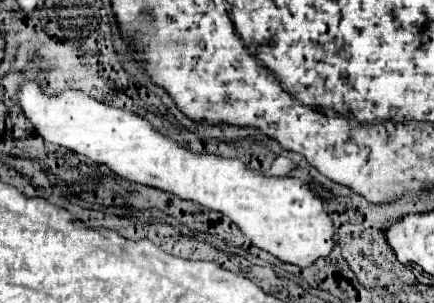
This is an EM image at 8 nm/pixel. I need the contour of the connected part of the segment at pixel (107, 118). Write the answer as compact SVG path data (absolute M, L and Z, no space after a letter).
M28 81L22 85L22 89L18 93L18 103L44 141L62 145L74 153L90 157L92 161L104 163L116 175L120 175L128 181L156 187L156 189L174 193L182 199L196 201L202 207L208 207L212 211L224 213L242 229L242 233L250 239L250 243L254 247L272 253L282 263L292 263L292 265L298 265L304 269L304 267L310 267L316 259L328 257L330 251L334 249L334 233L336 233L334 223L328 217L324 201L318 195L318 191L314 189L314 185L310 183L310 179L298 179L298 177L272 179L268 175L250 171L238 159L224 159L224 157L216 157L216 155L196 155L196 153L188 151L186 147L180 147L170 137L164 137L158 131L154 131L146 119L142 119L134 113L116 109L116 107L110 107L106 103L100 103L92 97L86 97L82 91L64 91L62 95L50 97L42 91L42 87L36 81Z

